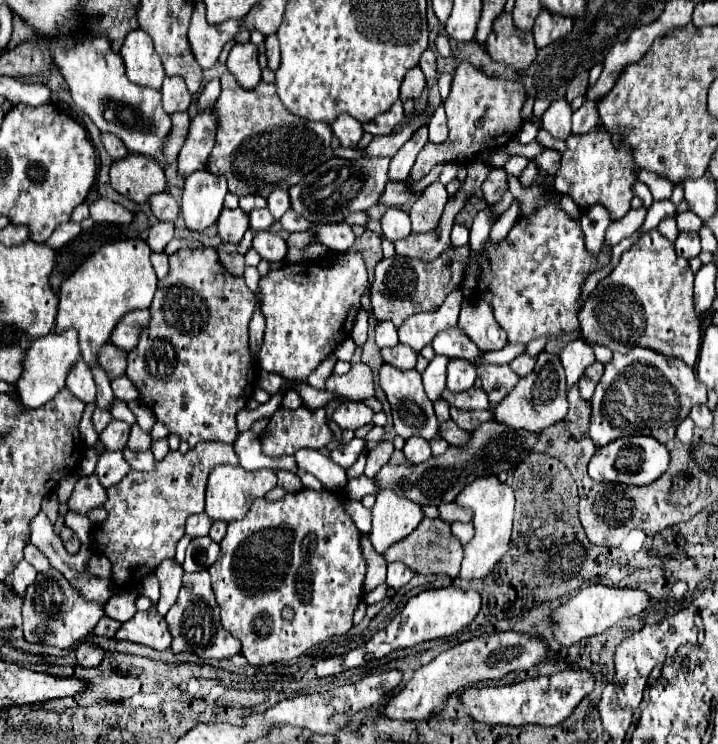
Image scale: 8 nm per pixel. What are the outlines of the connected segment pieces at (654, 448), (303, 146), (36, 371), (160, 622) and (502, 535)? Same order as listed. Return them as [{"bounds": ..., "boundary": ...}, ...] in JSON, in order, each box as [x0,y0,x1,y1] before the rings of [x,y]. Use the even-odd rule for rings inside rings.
[{"bounds":[588,436,670,484],"boundary":[[[622,436],[606,444],[606,448],[598,448],[588,464],[588,474],[598,482],[622,482],[622,484],[652,484],[662,476],[668,468],[670,454],[664,444],[650,436]]]},{"bounds":[206,70,334,198],"boundary":[[[226,70],[222,92],[216,102],[216,116],[218,134],[206,168],[216,176],[226,176],[228,190],[236,196],[260,194],[266,198],[276,186],[288,190],[334,156],[330,146],[330,124],[302,120],[286,112],[272,82],[260,82],[256,88],[244,90]]]},{"bounds":[16,328,80,408],"boundary":[[[74,328],[64,332],[48,332],[46,336],[34,338],[28,344],[26,354],[22,358],[22,376],[16,380],[16,390],[24,406],[40,408],[46,402],[50,402],[58,394],[58,390],[64,388],[68,370],[78,358],[80,358],[80,346],[78,346],[78,334],[74,332]]]},{"bounds":[114,608,172,650],"boundary":[[[156,608],[148,612],[136,612],[128,622],[124,622],[114,636],[116,640],[130,640],[136,644],[144,644],[156,650],[170,648],[172,636],[166,628],[164,618],[158,614]]]},{"bounds":[456,476,514,580],"boundary":[[[486,476],[466,486],[458,494],[456,504],[474,510],[472,524],[476,528],[476,536],[464,546],[460,578],[464,580],[486,578],[494,570],[494,566],[500,562],[500,558],[508,552],[510,532],[512,532],[512,512],[514,512],[514,490],[510,488],[510,484],[502,484],[496,476]]]}]

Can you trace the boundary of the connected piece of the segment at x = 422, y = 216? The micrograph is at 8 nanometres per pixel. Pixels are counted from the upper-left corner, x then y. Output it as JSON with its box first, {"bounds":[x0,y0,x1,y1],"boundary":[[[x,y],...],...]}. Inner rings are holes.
{"bounds":[408,182,448,232],"boundary":[[[440,182],[430,184],[408,210],[410,220],[412,220],[412,230],[414,232],[434,230],[440,222],[446,202],[448,202],[448,192],[446,192],[444,184],[440,184]]]}

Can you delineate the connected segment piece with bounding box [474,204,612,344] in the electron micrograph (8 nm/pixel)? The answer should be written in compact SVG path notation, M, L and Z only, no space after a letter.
M546 204L534 216L516 220L504 242L500 242L498 246L486 244L482 256L478 258L480 280L474 288L474 296L486 300L492 306L498 324L508 334L508 342L528 344L542 334L548 334L548 338L558 338L562 332L578 332L578 296L584 278L598 268L604 268L610 262L610 254L612 252L606 248L602 248L598 256L586 252L580 222L572 220L560 206Z

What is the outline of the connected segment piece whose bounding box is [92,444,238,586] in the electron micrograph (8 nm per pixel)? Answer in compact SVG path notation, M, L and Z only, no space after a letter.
M198 444L186 454L178 450L168 452L164 460L154 464L152 472L130 470L118 484L106 490L104 510L108 518L92 526L92 548L110 560L114 586L148 576L162 560L174 558L176 544L184 536L186 518L204 512L206 480L216 464L238 464L232 444Z

